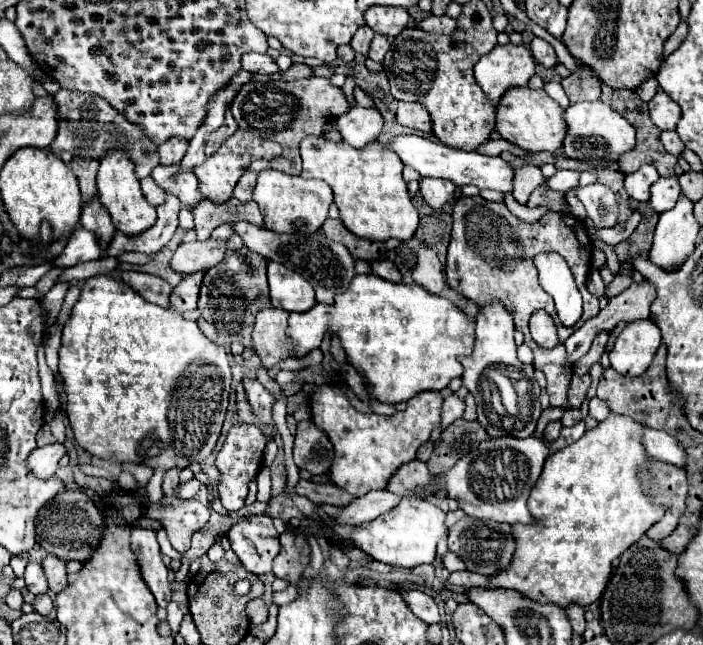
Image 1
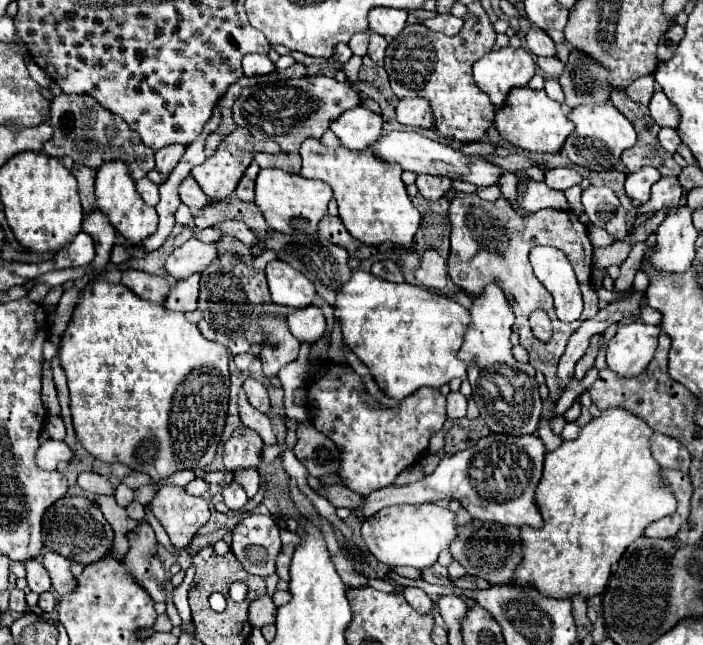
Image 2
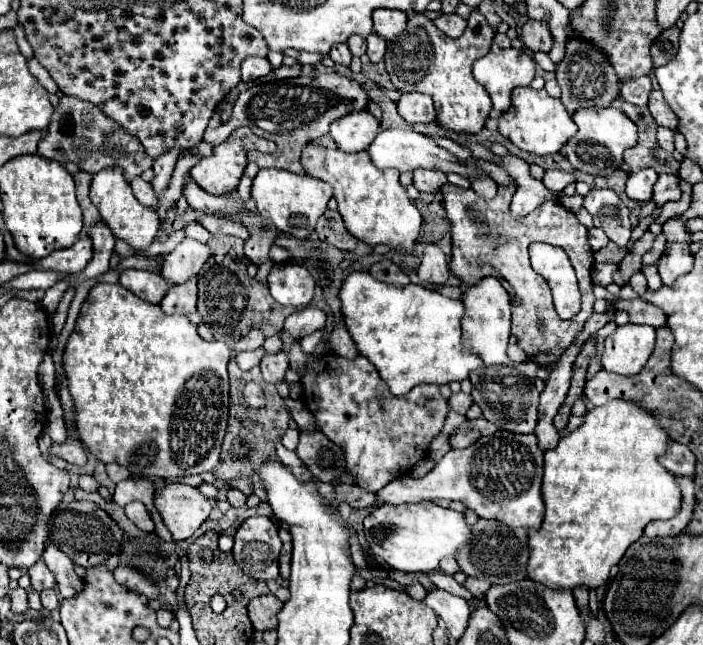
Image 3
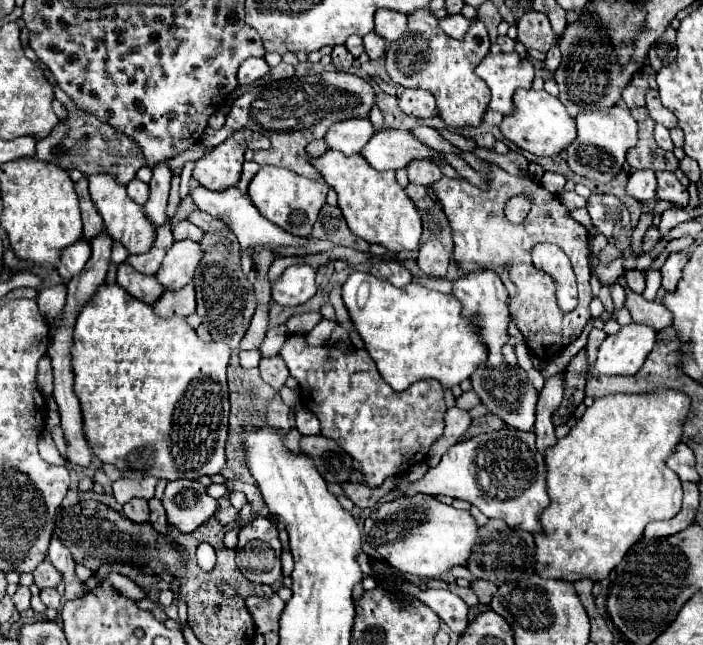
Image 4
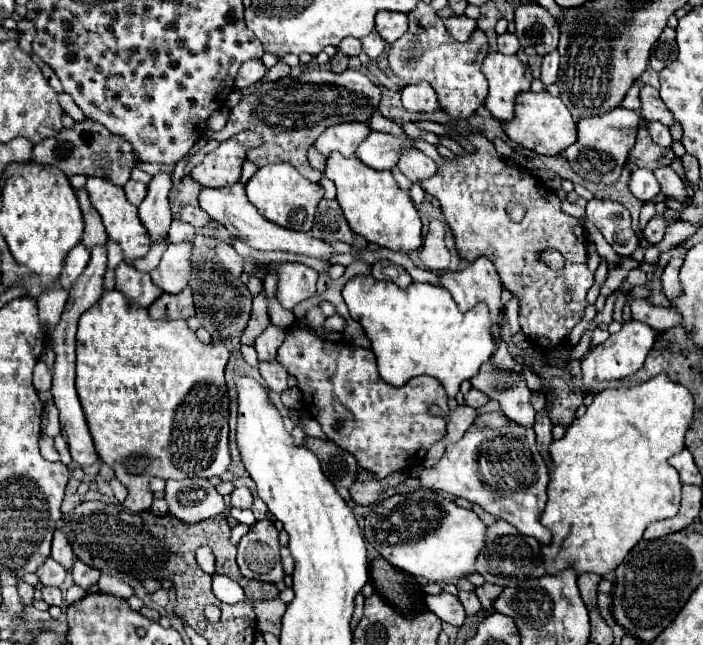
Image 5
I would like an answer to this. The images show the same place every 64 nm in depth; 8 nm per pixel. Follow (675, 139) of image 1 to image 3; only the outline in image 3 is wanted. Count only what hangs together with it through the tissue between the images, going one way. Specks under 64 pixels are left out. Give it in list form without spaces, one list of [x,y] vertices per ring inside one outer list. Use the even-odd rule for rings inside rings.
[[[658,128],[658,144],[666,152],[674,152],[674,130],[670,130],[670,128]]]

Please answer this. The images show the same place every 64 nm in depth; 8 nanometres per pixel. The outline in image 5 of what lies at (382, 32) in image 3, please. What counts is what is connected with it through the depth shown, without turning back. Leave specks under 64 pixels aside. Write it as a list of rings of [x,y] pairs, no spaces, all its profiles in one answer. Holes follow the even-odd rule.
[[[380,10],[376,14],[376,32],[388,42],[396,42],[408,30],[408,16],[402,12]]]

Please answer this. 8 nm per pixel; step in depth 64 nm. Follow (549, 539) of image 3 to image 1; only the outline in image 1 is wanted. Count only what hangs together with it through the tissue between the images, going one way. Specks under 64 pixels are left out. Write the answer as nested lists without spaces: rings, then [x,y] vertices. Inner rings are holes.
[[[610,414],[596,428],[586,430],[578,442],[548,456],[546,466],[528,498],[528,510],[536,522],[512,526],[512,536],[516,540],[512,562],[504,568],[504,572],[488,578],[488,588],[516,590],[524,598],[540,604],[554,604],[558,608],[568,608],[570,604],[584,608],[602,596],[612,572],[612,560],[638,542],[642,534],[664,516],[664,508],[654,506],[652,498],[640,490],[640,482],[636,478],[636,470],[640,470],[648,458],[640,442],[642,430],[644,426],[632,418]]]

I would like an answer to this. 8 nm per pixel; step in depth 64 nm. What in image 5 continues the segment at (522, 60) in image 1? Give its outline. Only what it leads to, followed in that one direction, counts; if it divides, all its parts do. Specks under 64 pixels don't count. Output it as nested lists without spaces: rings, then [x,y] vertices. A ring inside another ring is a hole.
[[[490,52],[484,58],[482,74],[490,84],[486,108],[494,118],[506,122],[514,116],[516,94],[530,90],[532,72],[528,64],[522,64],[518,56],[506,56],[502,52]]]

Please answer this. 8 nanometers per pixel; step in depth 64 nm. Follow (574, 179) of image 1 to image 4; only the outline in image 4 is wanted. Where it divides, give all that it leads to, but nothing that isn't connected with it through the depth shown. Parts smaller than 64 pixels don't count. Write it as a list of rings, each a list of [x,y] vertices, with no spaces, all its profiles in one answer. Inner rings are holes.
[[[546,172],[540,182],[542,182],[542,186],[544,186],[548,192],[552,192],[552,194],[558,196],[558,194],[564,190],[566,178],[564,178],[562,174],[556,174],[556,172]]]

